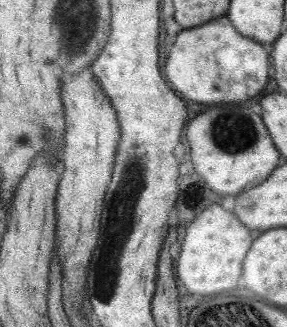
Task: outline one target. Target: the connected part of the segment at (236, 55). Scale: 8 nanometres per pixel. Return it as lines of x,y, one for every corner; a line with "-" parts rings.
227,17
211,19
191,29
181,29
165,62
165,77
181,97
195,103
247,101
267,83
270,57
261,43
241,36

